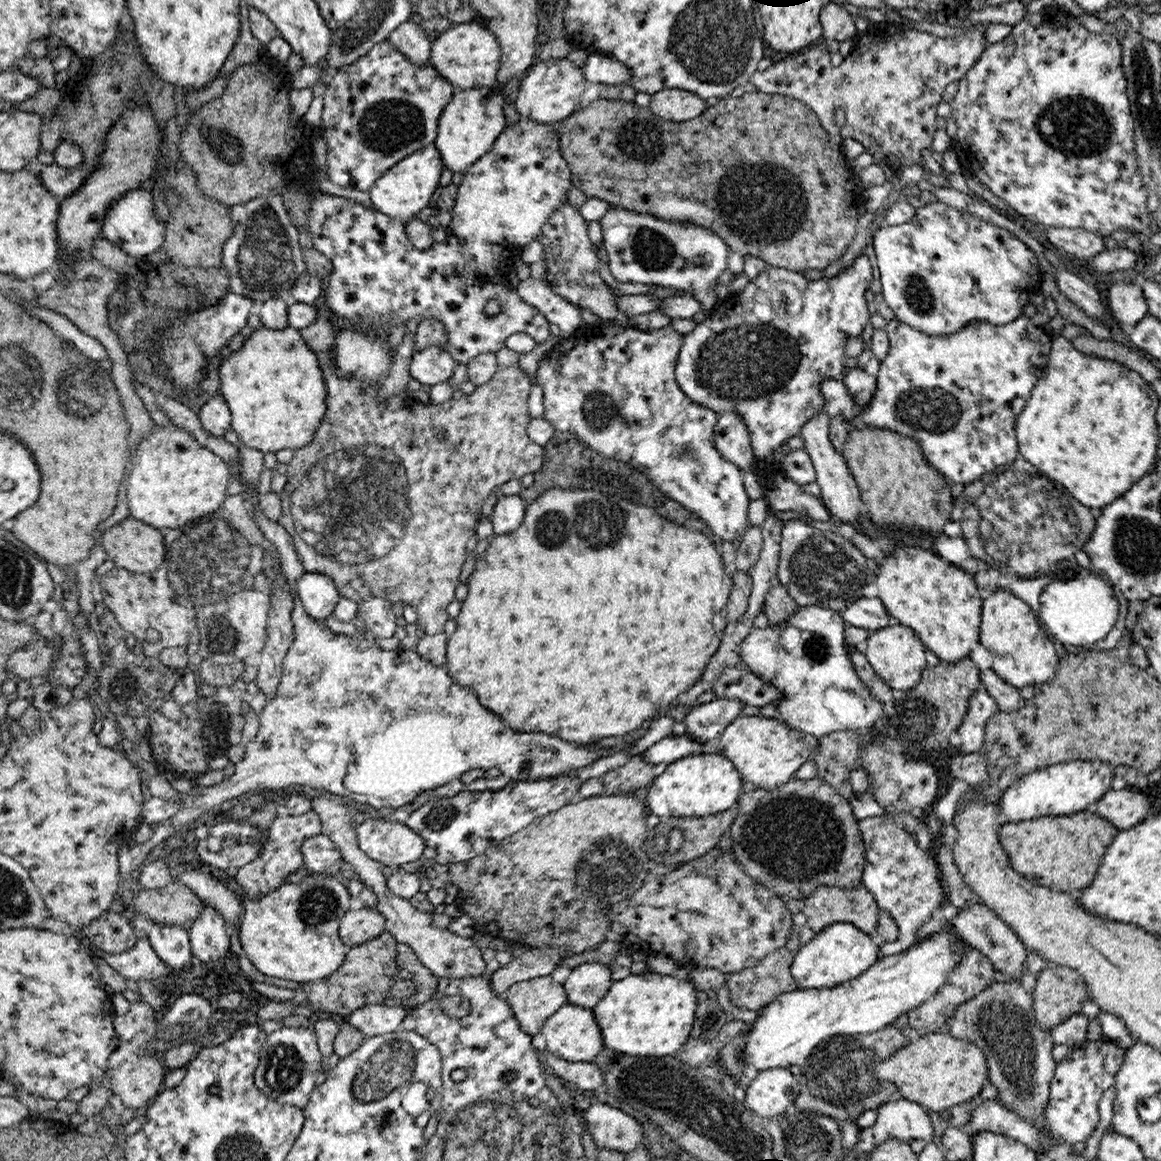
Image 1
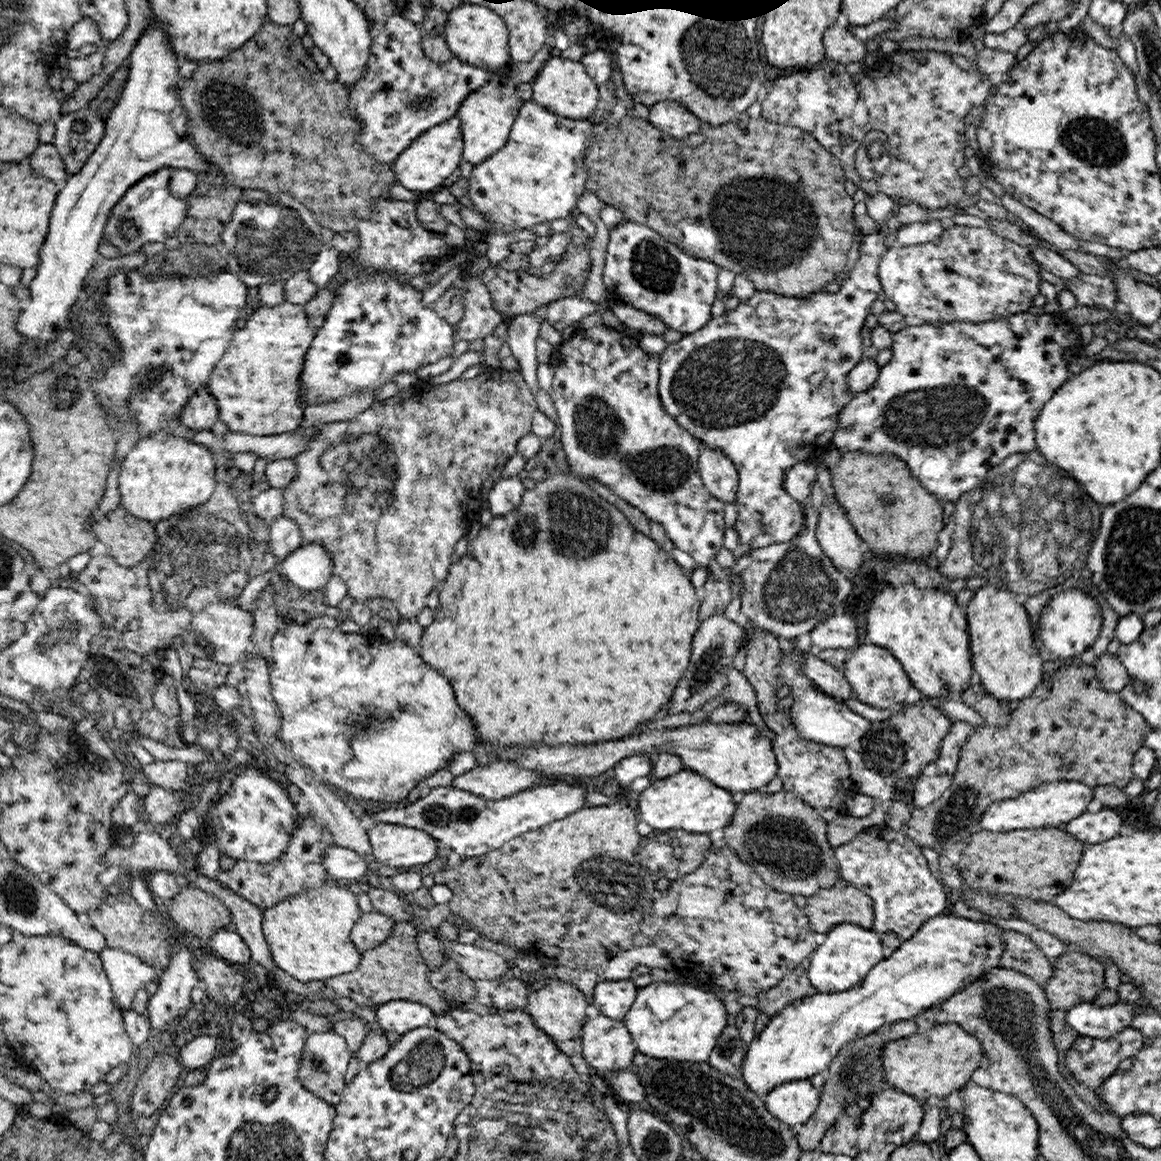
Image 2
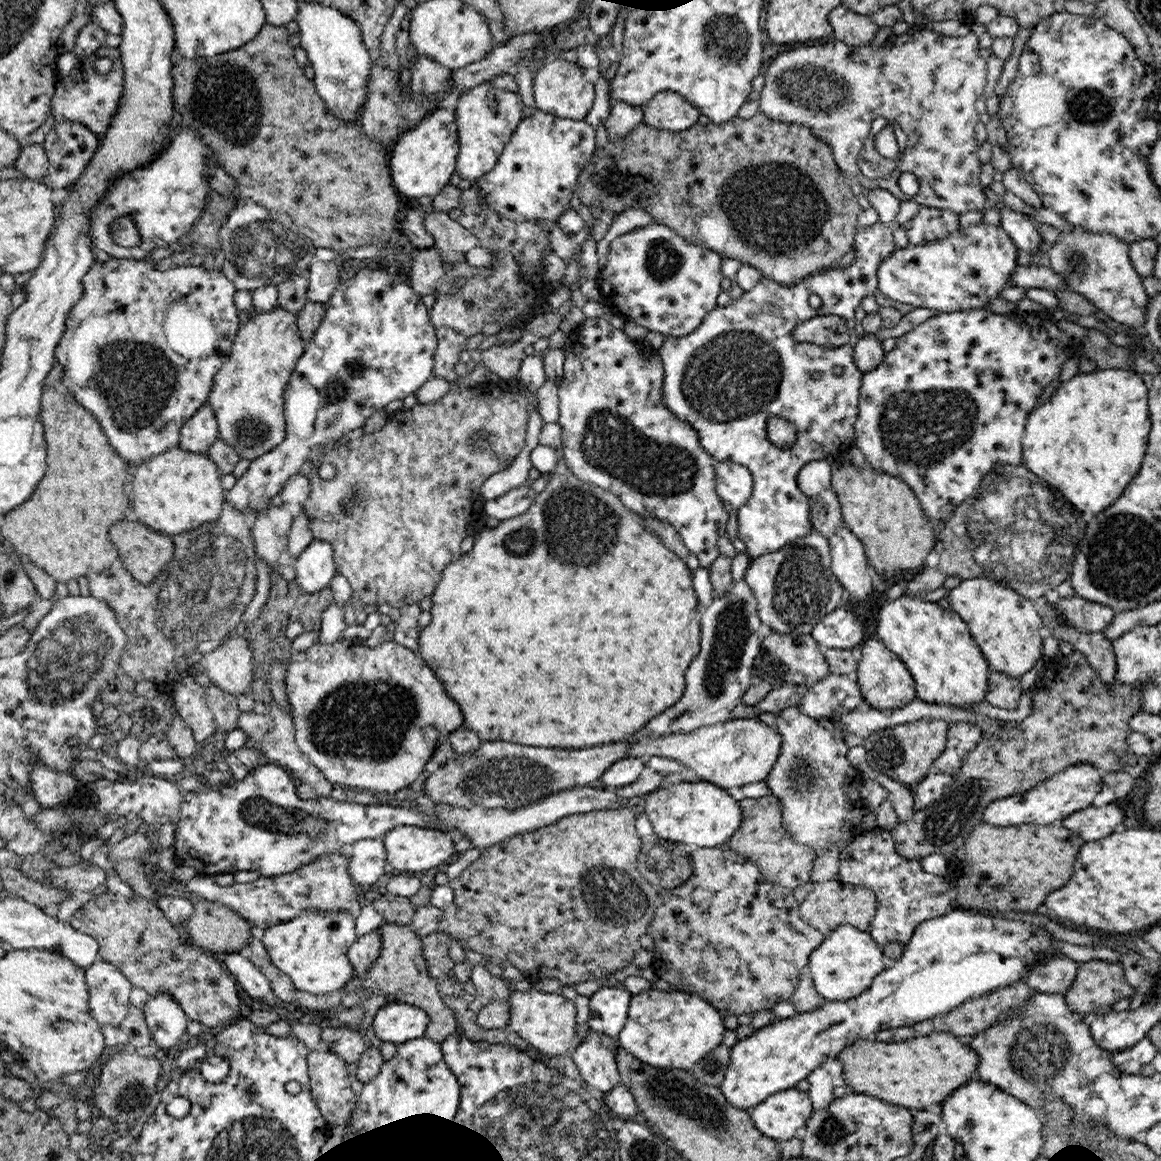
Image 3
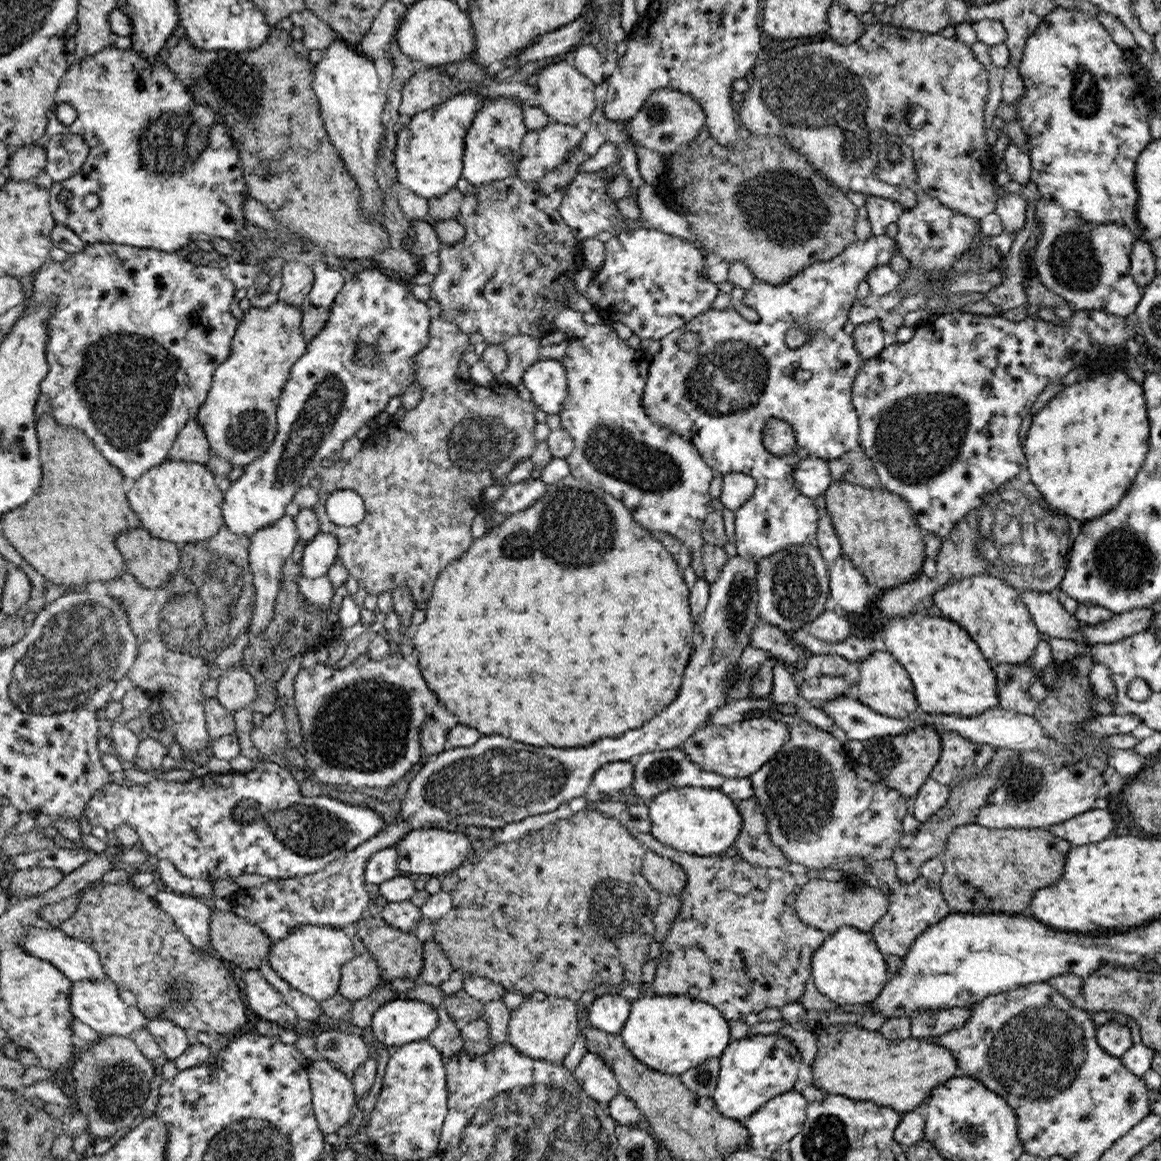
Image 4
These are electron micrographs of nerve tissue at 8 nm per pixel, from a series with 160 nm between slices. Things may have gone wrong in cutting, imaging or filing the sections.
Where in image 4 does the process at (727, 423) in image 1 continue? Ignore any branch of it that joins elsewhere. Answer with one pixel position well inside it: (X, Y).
(738, 488)

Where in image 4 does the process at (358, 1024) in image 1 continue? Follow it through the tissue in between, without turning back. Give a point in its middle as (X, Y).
(402, 1021)

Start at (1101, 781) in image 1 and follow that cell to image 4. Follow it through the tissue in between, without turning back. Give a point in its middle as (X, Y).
(1032, 794)

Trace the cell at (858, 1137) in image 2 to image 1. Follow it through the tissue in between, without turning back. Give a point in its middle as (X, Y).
(905, 1120)

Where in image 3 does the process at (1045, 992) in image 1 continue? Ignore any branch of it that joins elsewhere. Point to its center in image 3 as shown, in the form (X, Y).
(1099, 984)

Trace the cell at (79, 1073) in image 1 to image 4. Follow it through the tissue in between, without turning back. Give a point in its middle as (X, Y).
(35, 1001)

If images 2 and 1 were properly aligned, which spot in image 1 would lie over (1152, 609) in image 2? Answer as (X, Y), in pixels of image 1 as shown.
(1158, 597)

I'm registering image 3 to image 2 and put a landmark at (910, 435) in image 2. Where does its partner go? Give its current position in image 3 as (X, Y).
(907, 436)

